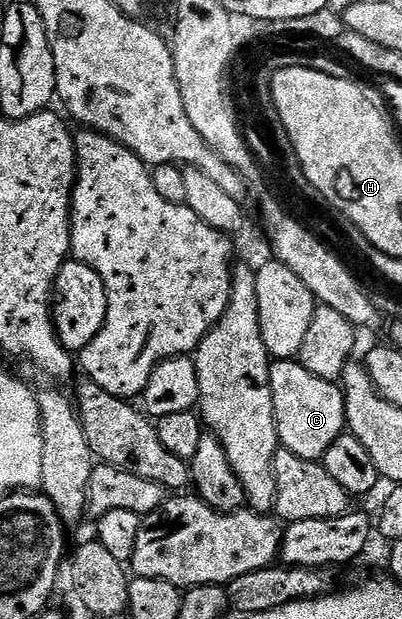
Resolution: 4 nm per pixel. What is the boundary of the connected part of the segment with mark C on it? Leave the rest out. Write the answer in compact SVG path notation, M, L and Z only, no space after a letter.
M298 360L275 361L271 367L271 390L275 396L275 422L280 446L301 459L322 462L335 440L347 429L343 390L309 371Z

